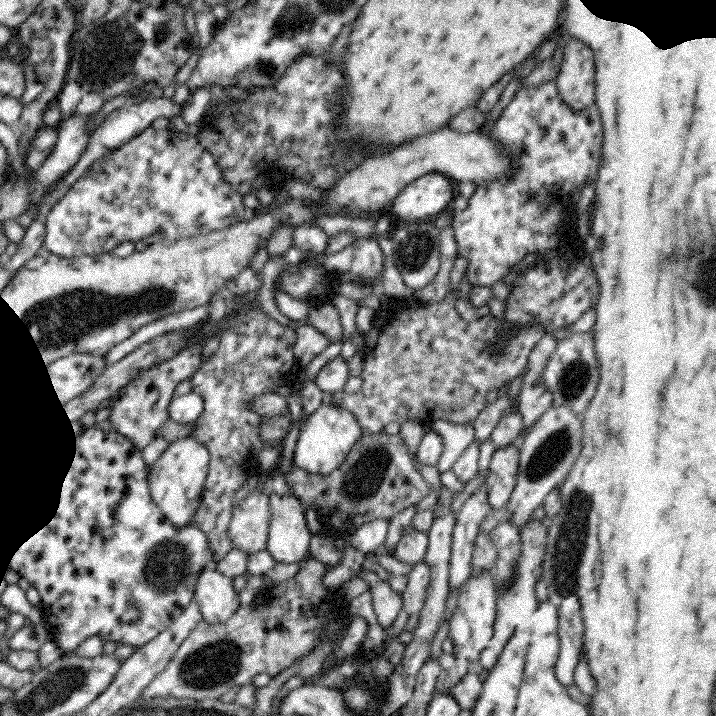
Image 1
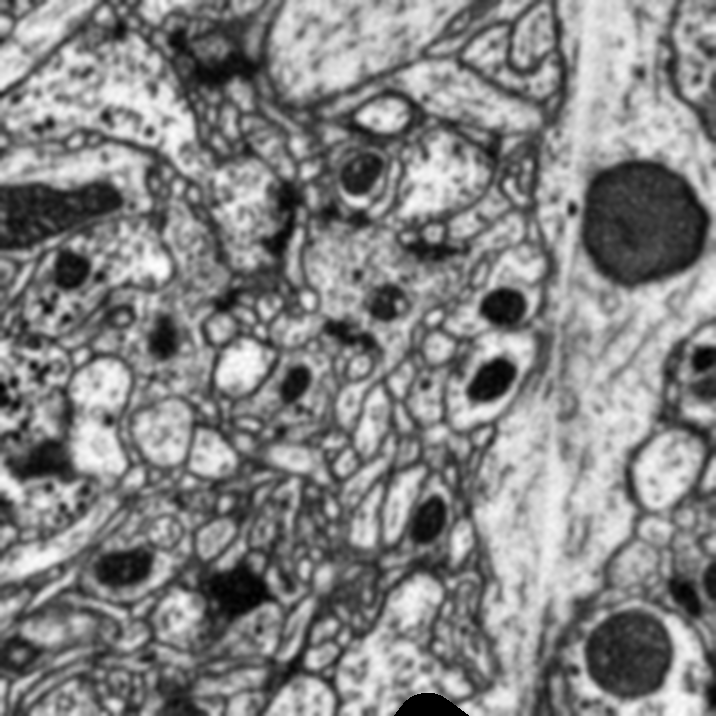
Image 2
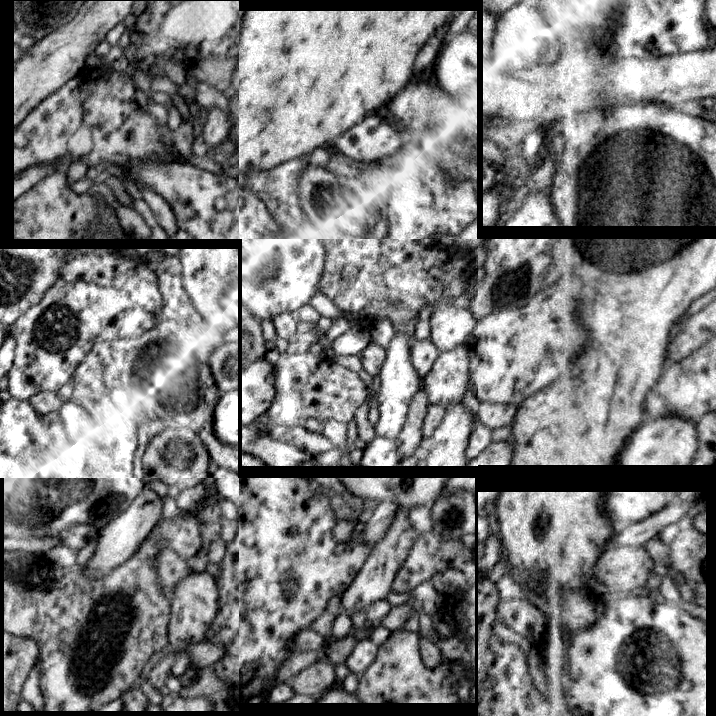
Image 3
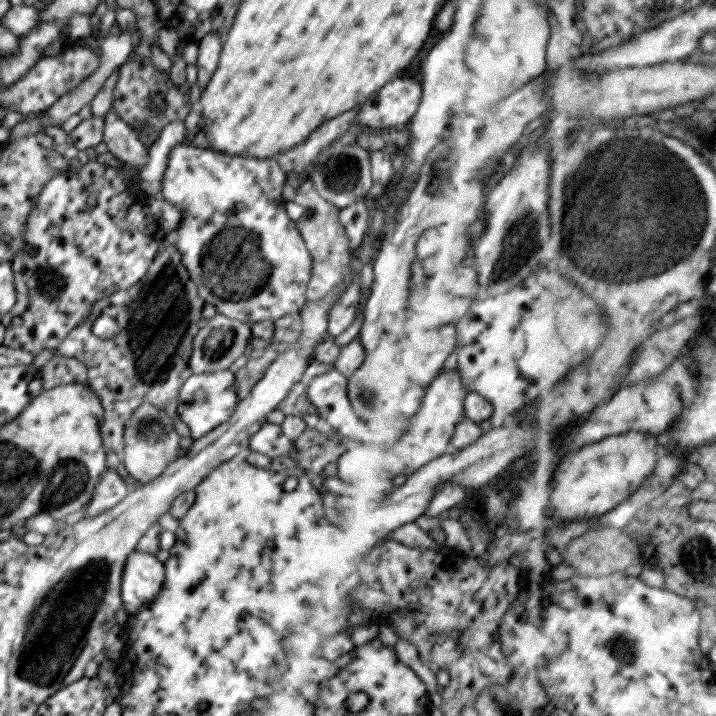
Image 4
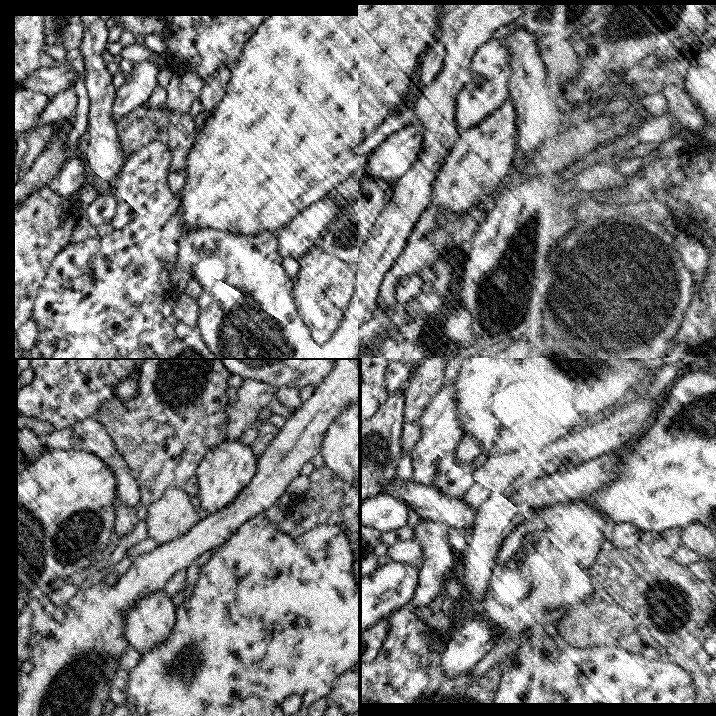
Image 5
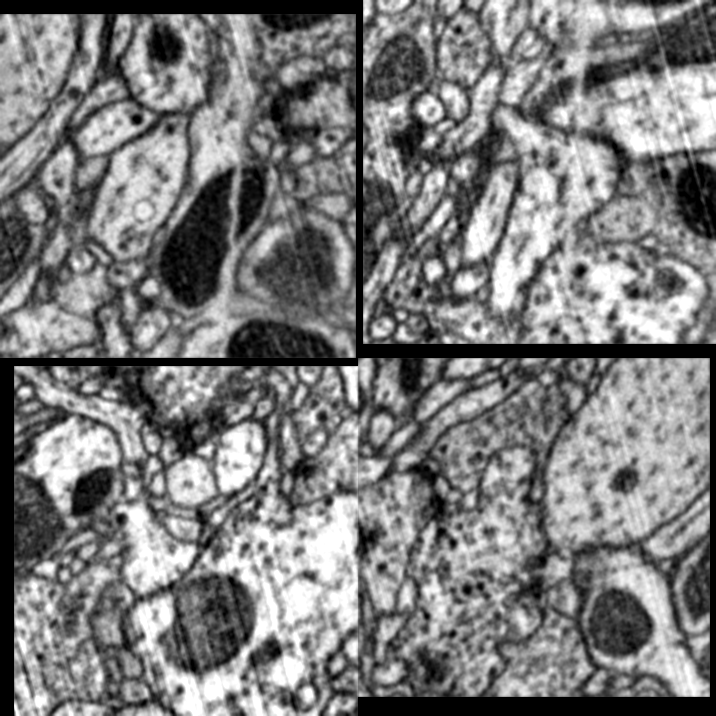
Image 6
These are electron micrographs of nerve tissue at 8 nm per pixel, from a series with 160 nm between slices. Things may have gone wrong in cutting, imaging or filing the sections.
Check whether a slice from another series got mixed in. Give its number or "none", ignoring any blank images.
none

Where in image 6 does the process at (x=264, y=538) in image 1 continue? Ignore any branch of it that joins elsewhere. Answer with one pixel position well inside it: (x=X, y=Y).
(x=190, y=483)

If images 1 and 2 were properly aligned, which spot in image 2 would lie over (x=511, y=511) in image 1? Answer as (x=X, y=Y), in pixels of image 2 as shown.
(x=432, y=445)

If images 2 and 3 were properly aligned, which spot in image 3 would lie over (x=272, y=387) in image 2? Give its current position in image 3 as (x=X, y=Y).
(x=288, y=393)

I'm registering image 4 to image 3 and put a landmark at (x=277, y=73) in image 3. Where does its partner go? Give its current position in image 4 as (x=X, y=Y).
(x=290, y=40)

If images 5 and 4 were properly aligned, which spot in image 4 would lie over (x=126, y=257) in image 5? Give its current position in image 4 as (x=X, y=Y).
(x=103, y=183)

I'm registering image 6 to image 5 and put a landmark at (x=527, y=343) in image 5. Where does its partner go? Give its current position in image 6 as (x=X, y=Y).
(x=218, y=323)

